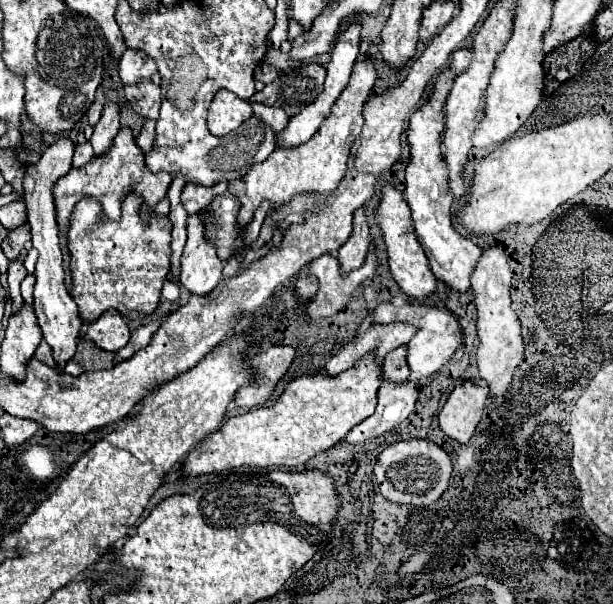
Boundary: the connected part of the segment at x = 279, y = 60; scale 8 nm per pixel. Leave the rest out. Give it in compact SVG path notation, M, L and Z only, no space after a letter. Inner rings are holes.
M269 49L269 51L265 53L263 61L269 63L269 65L275 65L275 67L279 67L279 69L285 69L285 71L287 71L287 69L297 69L297 67L301 67L303 63L305 63L305 65L311 63L311 61L301 61L301 63L291 61L291 55L289 55L289 53L283 53L281 49Z

